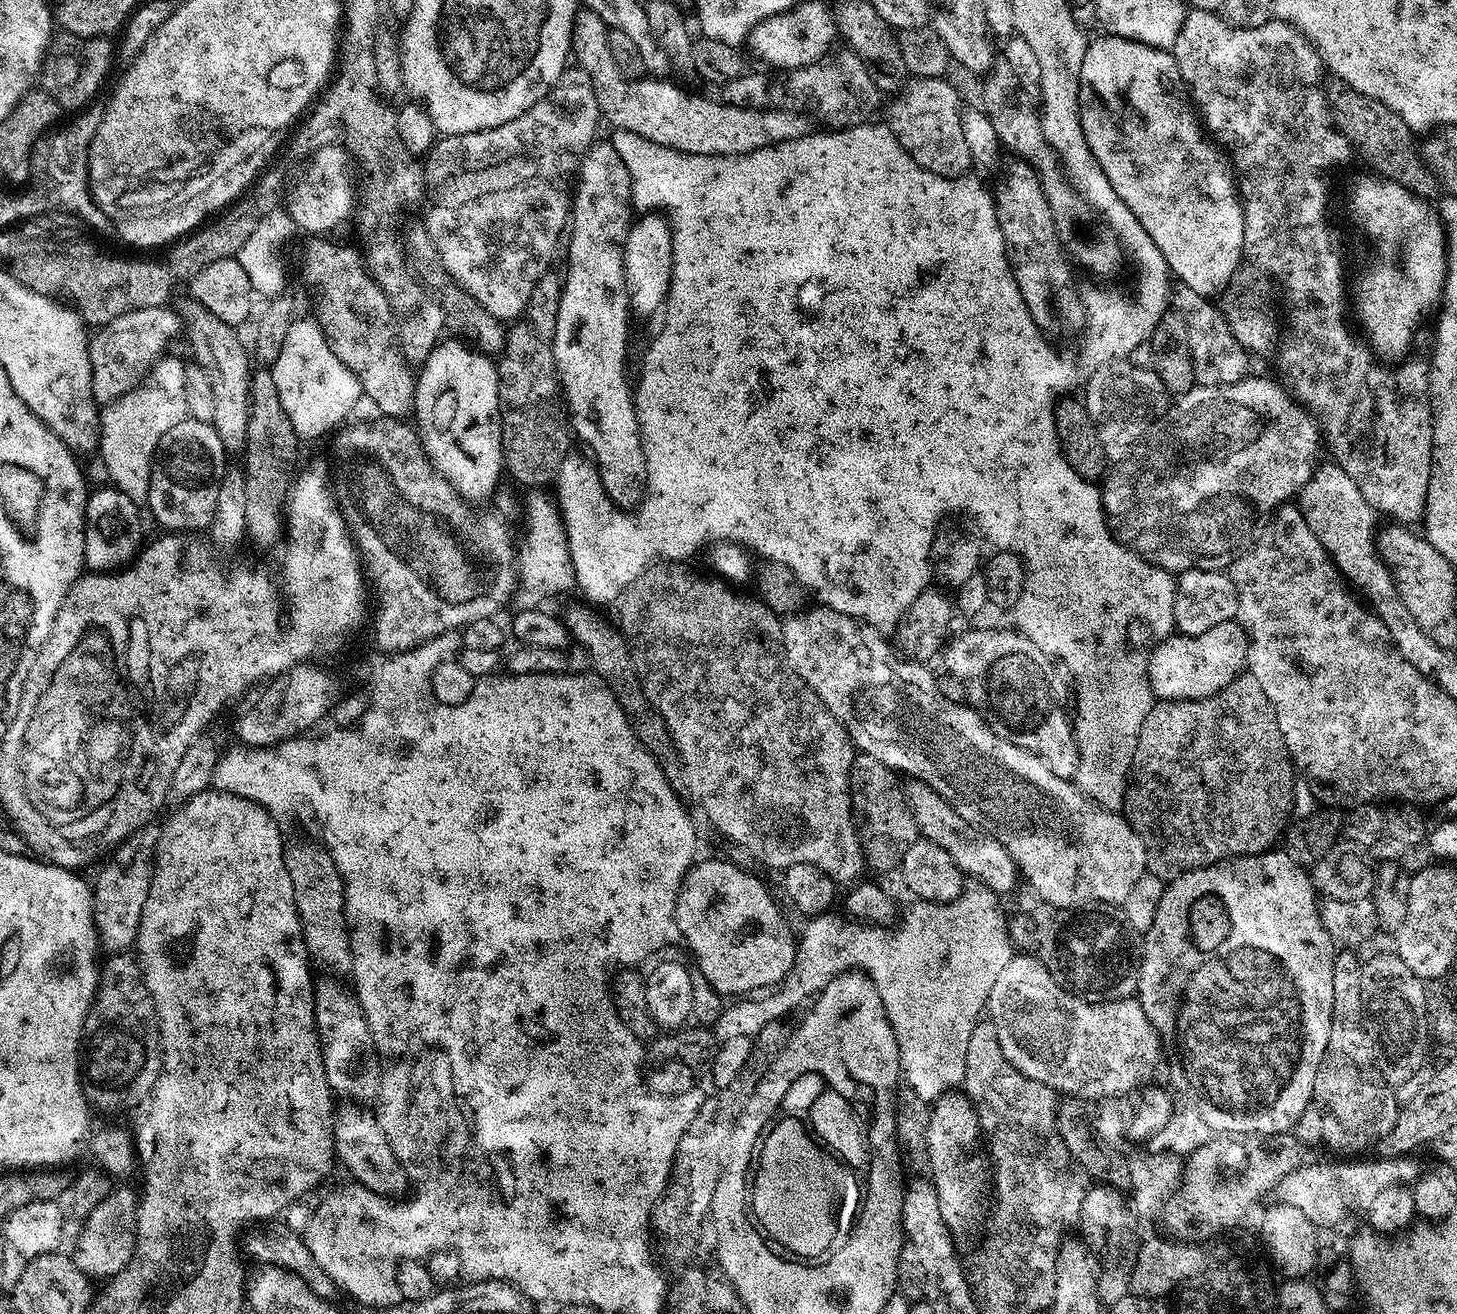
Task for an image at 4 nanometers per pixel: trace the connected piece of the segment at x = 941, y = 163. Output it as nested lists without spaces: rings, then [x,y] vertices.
[[[948,78],[913,79],[899,95],[889,99],[892,101],[888,104],[886,123],[918,166],[939,176],[953,177],[965,175],[973,163],[970,146],[966,144],[960,92],[950,81]]]

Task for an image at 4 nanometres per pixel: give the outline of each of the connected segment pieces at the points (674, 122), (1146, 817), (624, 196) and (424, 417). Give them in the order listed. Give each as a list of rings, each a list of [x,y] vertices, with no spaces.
[[[587,10],[577,11],[576,26],[572,33],[572,49],[574,60],[590,74],[594,88],[598,94],[598,106],[601,117],[613,125],[613,129],[638,134],[650,142],[658,142],[658,146],[673,148],[686,154],[702,154],[703,156],[737,156],[753,152],[759,148],[767,148],[769,144],[781,144],[787,140],[800,140],[804,136],[813,135],[813,117],[807,112],[791,112],[789,108],[739,108],[726,104],[719,99],[707,100],[704,96],[694,96],[684,88],[671,84],[668,78],[629,78],[618,66],[614,53],[610,50],[608,33],[610,29],[604,25],[598,14]]]
[[[1241,674],[1233,678],[1218,694],[1201,700],[1160,700],[1153,703],[1150,714],[1146,714],[1146,722],[1142,722],[1140,733],[1136,736],[1132,771],[1128,774],[1128,787],[1124,789],[1122,815],[1138,834],[1138,838],[1142,838],[1142,846],[1148,859],[1147,871],[1162,881],[1171,882],[1195,868],[1209,868],[1212,864],[1219,864],[1238,856],[1259,856],[1261,852],[1269,851],[1279,836],[1281,839],[1293,815],[1292,799],[1297,779],[1292,757],[1288,755],[1288,747],[1278,726],[1276,707],[1266,696],[1266,690],[1262,690],[1258,678],[1250,674]]]
[[[610,142],[593,143],[588,153],[578,165],[578,179],[574,184],[574,199],[570,213],[570,246],[566,250],[568,256],[568,273],[563,273],[564,289],[562,290],[562,302],[558,302],[558,326],[556,332],[550,337],[554,362],[556,363],[556,375],[560,378],[560,387],[564,397],[564,403],[570,413],[570,424],[575,435],[593,452],[595,463],[600,469],[600,481],[604,487],[604,493],[611,497],[613,504],[621,510],[632,510],[639,505],[642,499],[642,477],[646,473],[644,461],[644,447],[640,441],[640,427],[636,421],[636,401],[633,389],[628,388],[628,372],[624,369],[624,359],[628,356],[628,316],[630,317],[630,305],[628,303],[628,287],[626,286],[626,274],[624,273],[624,243],[628,237],[628,229],[634,223],[634,205],[632,203],[632,179],[630,170],[626,170],[626,162],[622,162],[622,154],[614,150]]]
[[[451,339],[437,344],[419,369],[414,424],[432,465],[448,480],[456,495],[469,502],[491,501],[500,472],[502,476],[506,468],[498,394],[500,374],[491,355]]]

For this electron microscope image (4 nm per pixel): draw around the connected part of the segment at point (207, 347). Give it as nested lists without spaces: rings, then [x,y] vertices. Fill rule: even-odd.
[[[195,302],[189,305],[182,316],[186,321],[186,332],[189,332],[188,336],[192,339],[192,348],[196,351],[195,363],[200,364],[206,372],[211,392],[214,393],[214,416],[211,423],[218,430],[218,438],[222,438],[229,453],[243,453],[248,442],[249,382],[252,373],[251,366],[248,366],[248,352],[243,342],[235,336],[233,327],[224,324],[203,305]]]

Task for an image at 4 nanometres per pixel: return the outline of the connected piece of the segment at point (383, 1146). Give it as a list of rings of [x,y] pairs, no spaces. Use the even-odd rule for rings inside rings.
[[[356,1104],[343,1105],[336,1112],[335,1148],[337,1161],[343,1163],[352,1174],[351,1179],[366,1186],[375,1193],[387,1196],[398,1196],[409,1187],[410,1181],[403,1166],[397,1162],[396,1156],[390,1150],[381,1125]]]

